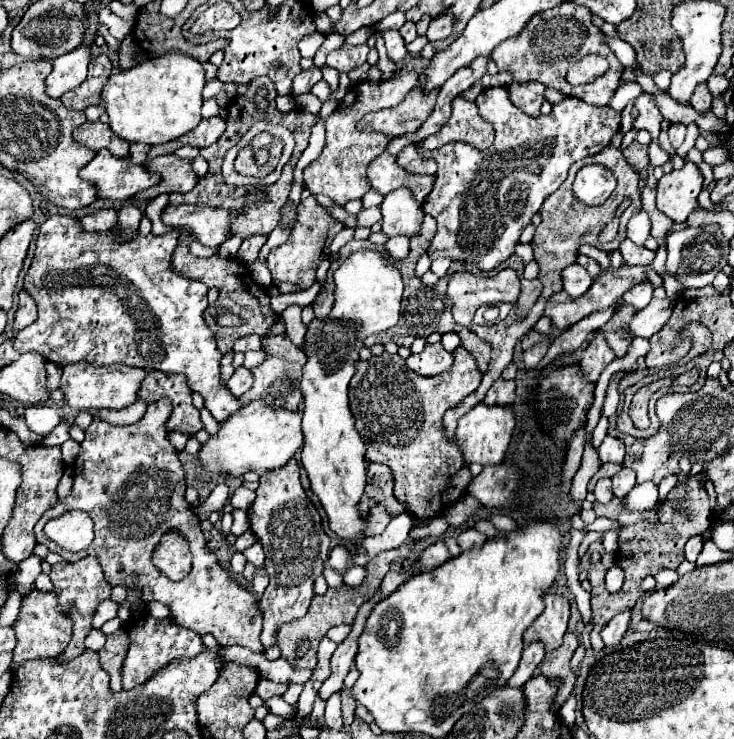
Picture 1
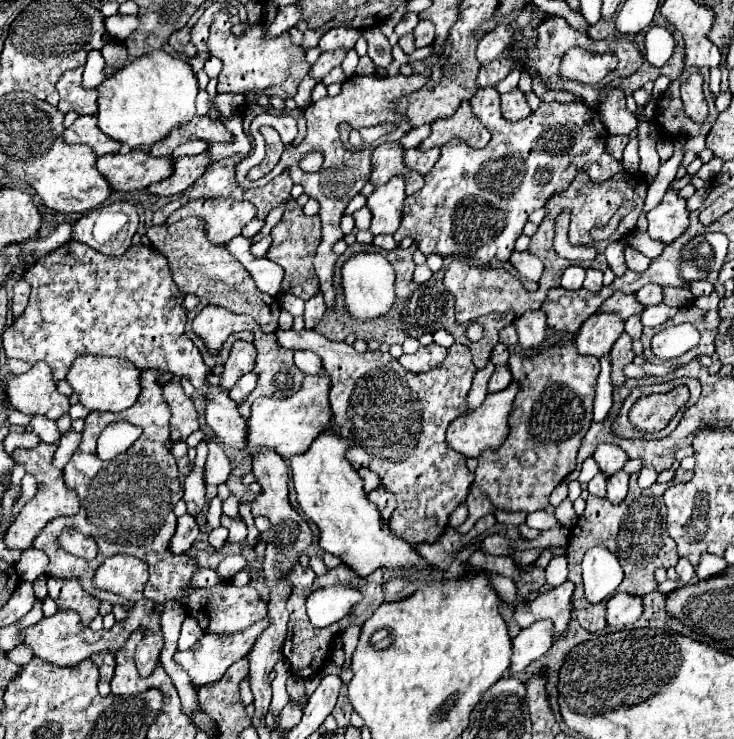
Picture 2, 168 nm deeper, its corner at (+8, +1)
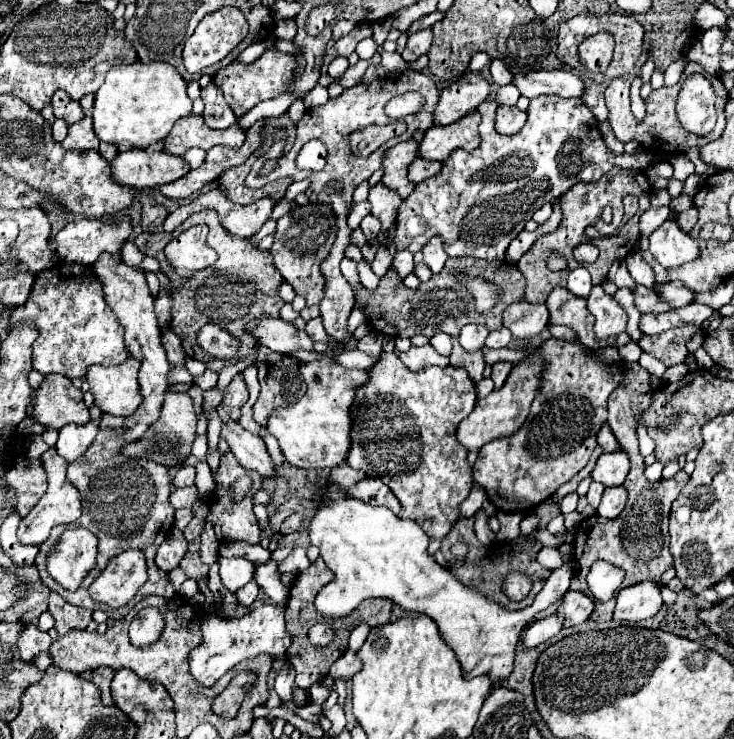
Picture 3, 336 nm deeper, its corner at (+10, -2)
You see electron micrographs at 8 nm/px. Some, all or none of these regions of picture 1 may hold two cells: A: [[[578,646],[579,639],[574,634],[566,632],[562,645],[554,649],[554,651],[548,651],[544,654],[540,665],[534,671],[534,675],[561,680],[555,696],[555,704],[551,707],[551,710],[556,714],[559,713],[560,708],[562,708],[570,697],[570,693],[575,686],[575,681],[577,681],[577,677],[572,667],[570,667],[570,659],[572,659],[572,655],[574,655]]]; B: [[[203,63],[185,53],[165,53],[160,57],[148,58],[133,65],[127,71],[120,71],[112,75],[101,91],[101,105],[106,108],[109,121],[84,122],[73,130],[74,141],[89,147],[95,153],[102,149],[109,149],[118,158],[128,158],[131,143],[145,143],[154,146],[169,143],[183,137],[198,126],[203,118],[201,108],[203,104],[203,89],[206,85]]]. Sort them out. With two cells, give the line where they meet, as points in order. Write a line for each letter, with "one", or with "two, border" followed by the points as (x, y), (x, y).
A: one
B: two, border (107, 121), (109, 128), (115, 134), (130, 143)

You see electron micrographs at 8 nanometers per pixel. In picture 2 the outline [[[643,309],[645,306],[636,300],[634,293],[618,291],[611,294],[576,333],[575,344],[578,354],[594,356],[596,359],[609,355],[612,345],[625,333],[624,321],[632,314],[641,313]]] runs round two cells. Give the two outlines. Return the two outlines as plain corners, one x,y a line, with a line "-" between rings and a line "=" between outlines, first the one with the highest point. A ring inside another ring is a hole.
622,291
615,292
611,294
607,300
602,302
602,305
599,307
598,311
594,313
593,317
599,316
602,314
613,314
620,318
620,321
625,321
632,314
641,313
645,309
645,306
642,306
634,297
634,293
622,293
=
613,314
588,317
576,333
576,349
582,356
594,356
596,359
609,355
612,345
625,333
624,321

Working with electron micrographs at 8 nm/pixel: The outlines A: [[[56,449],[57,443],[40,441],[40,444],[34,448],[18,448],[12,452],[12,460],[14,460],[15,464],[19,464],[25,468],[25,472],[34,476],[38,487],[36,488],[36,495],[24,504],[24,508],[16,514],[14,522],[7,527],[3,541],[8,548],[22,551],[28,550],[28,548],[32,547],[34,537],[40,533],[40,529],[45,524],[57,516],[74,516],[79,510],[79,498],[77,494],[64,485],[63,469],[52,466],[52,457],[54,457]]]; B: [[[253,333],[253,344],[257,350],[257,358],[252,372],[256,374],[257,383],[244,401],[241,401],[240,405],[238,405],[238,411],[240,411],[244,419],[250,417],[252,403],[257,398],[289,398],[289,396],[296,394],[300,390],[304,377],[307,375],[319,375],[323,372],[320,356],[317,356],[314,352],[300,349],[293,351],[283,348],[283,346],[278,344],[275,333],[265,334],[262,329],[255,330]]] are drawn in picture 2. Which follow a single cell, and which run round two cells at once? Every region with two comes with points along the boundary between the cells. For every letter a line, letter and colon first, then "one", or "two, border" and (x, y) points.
A: one
B: two, border (293, 351), (292, 359), (294, 363), (306, 375)

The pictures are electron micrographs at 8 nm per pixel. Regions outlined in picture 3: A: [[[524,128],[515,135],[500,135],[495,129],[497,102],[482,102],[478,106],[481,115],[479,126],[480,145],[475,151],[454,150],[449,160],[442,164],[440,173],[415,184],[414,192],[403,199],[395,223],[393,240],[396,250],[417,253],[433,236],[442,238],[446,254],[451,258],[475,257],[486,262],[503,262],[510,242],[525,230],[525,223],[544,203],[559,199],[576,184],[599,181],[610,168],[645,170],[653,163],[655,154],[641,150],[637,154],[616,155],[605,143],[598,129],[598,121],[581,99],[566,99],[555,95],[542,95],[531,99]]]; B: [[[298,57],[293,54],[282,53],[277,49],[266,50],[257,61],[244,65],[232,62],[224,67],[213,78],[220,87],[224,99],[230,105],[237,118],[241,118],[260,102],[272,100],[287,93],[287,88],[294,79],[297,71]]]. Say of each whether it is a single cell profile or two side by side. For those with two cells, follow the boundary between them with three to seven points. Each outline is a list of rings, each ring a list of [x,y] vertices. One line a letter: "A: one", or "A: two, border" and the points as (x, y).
A: one
B: one

